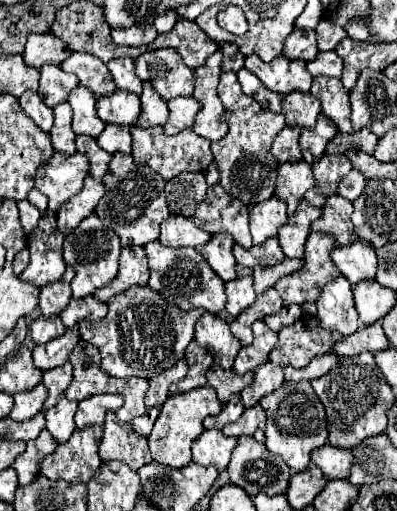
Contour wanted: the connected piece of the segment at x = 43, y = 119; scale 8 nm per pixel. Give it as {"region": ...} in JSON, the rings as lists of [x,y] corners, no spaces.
{"region":[[[25,91],[19,97],[19,105],[25,111],[25,115],[31,117],[41,131],[45,131],[45,133],[51,131],[51,127],[53,127],[53,111],[41,101],[41,97],[35,91]]]}

